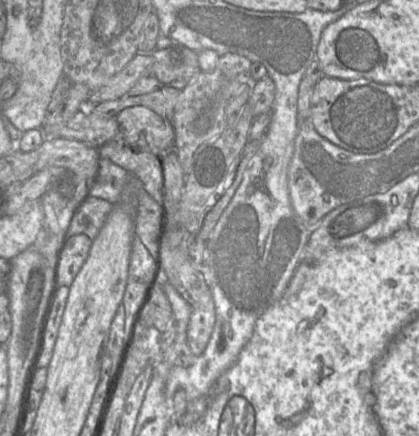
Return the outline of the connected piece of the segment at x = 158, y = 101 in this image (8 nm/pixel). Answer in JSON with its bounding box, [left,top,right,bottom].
[120,87,181,124]

